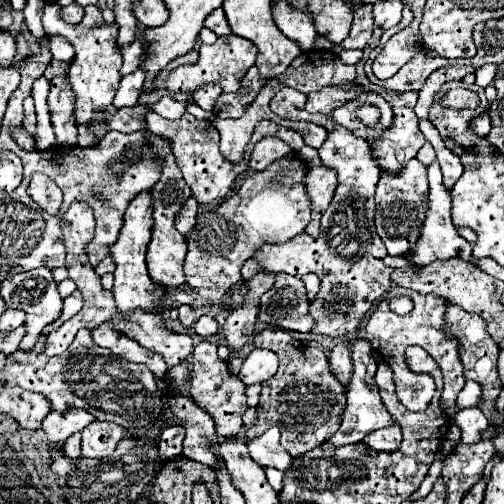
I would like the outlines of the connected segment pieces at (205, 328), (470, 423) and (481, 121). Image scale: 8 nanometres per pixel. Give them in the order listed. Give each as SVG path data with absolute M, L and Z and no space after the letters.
M207 315L202 316L194 325L194 331L198 335L214 335L219 329L217 321Z
M466 407L454 413L454 423L462 429L462 443L476 443L488 427L486 415L478 407Z
M484 112L482 115L476 117L470 125L477 135L486 137L490 132L492 126L489 112Z

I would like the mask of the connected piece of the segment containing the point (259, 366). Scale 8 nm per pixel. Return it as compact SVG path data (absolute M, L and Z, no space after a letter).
M254 347L248 357L244 359L242 363L242 369L238 373L238 377L246 383L246 385L252 385L252 383L262 383L266 379L270 379L278 369L278 357L268 351L268 349L262 349L262 347Z

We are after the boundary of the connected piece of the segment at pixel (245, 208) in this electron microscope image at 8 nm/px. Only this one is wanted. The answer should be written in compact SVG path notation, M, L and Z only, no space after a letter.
M298 157L274 161L260 173L250 175L242 187L220 207L198 215L196 227L186 237L188 255L184 261L186 283L208 303L222 303L226 293L242 281L240 267L264 243L286 243L310 223L310 195L304 179L308 167Z

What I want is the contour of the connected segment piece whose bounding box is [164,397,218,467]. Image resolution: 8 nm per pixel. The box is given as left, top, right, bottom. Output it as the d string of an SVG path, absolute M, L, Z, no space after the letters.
M174 397L166 409L166 423L180 423L186 427L183 455L200 463L218 465L218 435L216 425L208 413L186 397Z

